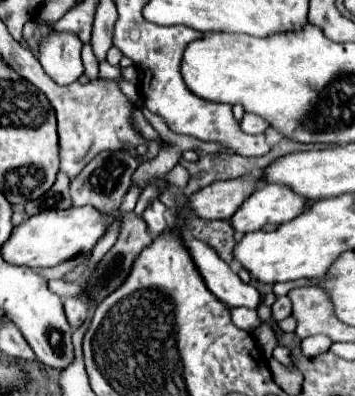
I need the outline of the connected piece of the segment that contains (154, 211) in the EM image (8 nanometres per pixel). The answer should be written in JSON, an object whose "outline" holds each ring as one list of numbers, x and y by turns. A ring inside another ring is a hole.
{"outline":[[153,199,149,203,149,207,143,211,143,219,147,221,147,227,153,233,153,237,157,237,159,233,163,233,169,227,167,225,167,207,159,199]]}

